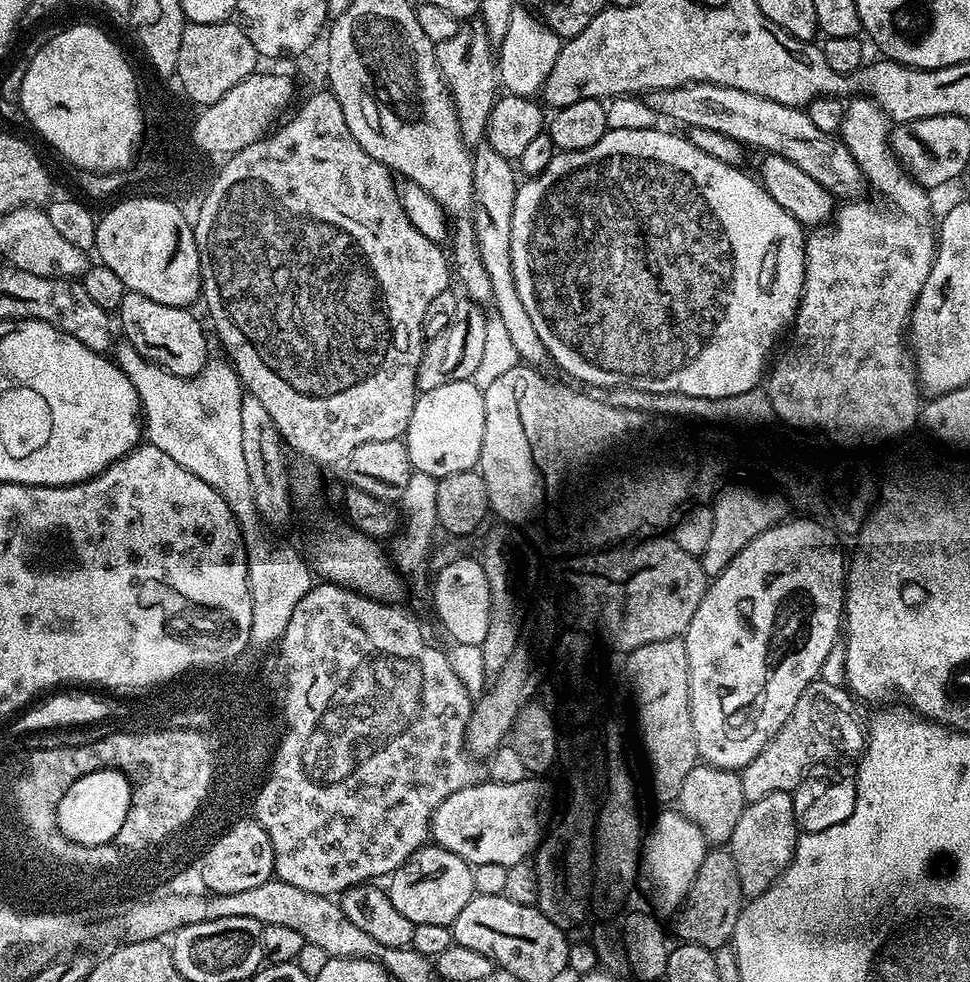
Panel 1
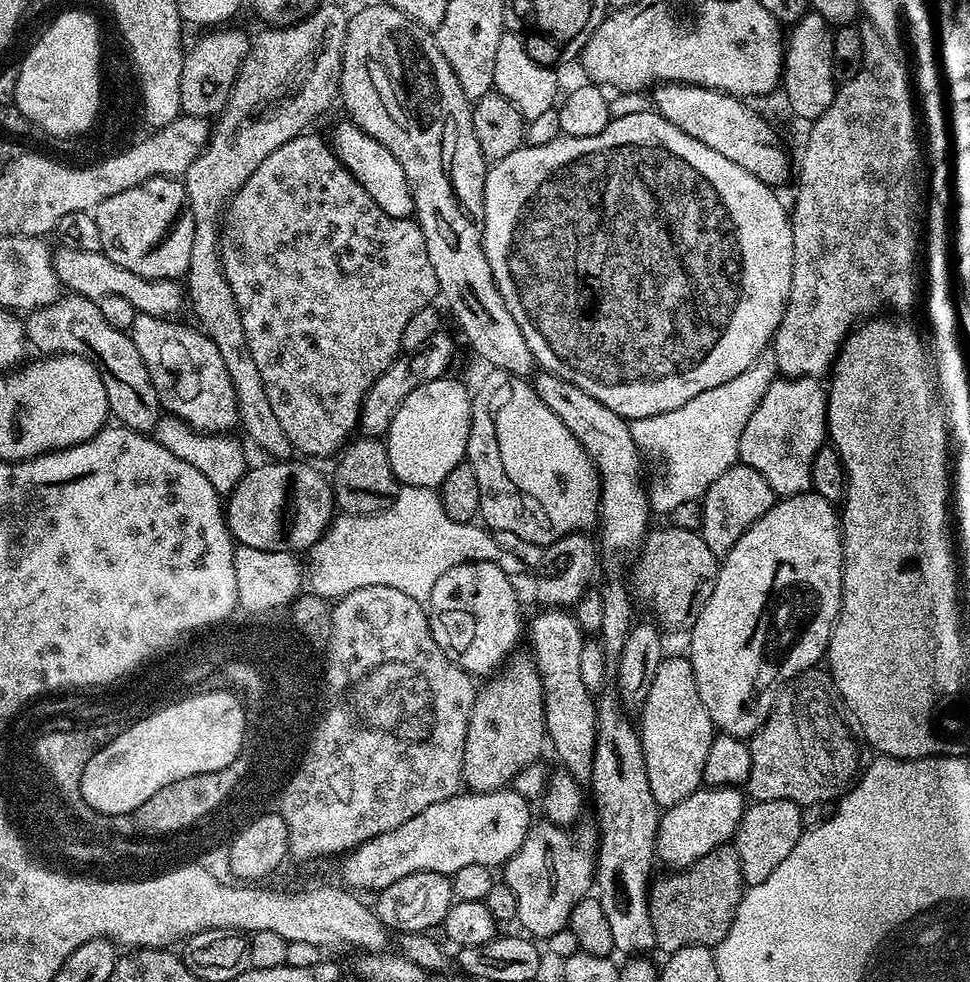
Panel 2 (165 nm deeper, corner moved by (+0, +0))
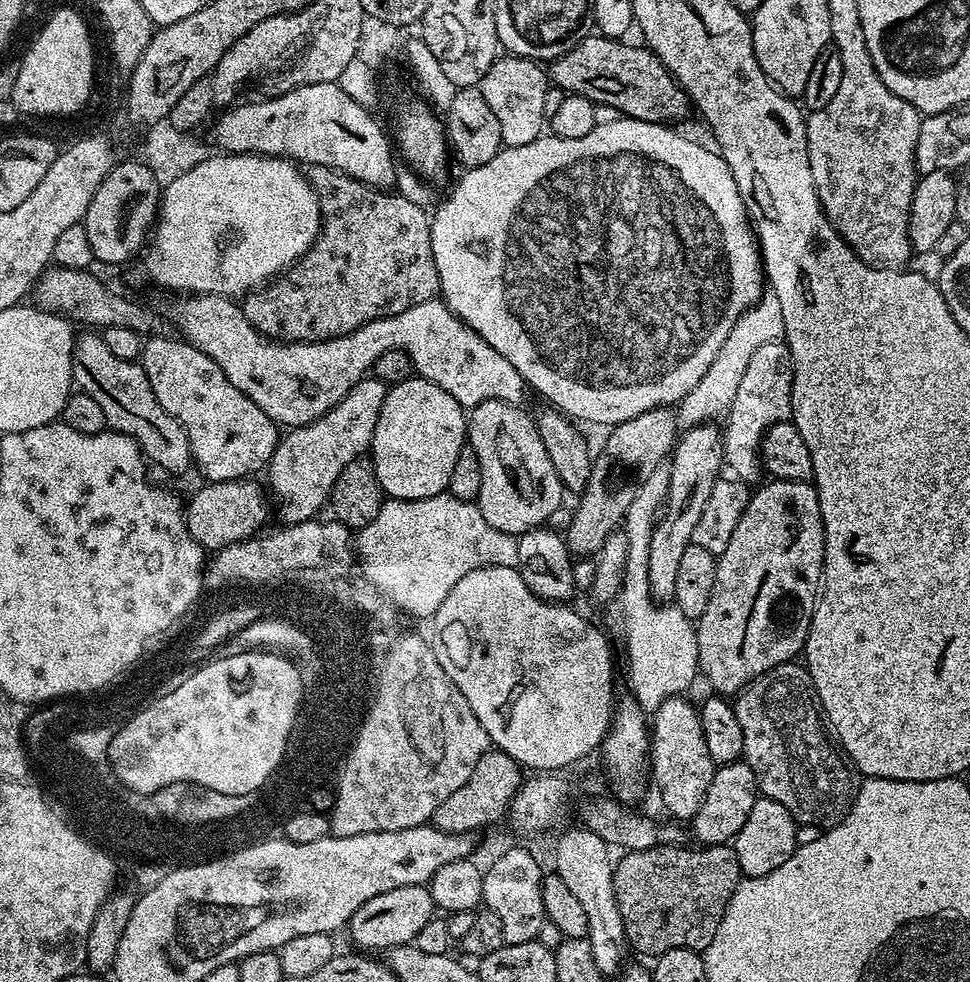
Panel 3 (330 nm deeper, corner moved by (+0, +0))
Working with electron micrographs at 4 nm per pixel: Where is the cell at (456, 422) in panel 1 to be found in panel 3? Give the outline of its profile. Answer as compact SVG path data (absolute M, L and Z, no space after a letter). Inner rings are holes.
M413 374L408 380L398 381L391 385L386 394L386 402L382 402L382 414L378 414L378 426L374 426L374 438L370 449L370 459L374 470L378 474L378 482L382 486L385 497L400 500L424 499L430 498L432 495L443 493L447 489L450 482L450 474L454 471L454 461L458 459L458 454L466 446L466 433L468 431L468 422L466 419L466 410L458 402L454 402L454 398L450 394L446 394L446 390L442 390L442 386L434 386L434 382L424 379L419 374Z

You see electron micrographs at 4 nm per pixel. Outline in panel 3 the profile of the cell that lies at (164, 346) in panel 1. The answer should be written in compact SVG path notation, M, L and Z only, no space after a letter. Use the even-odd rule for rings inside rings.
M153 336L144 340L144 351L140 353L139 363L146 370L146 378L150 378L150 386L154 390L154 398L173 416L186 430L186 438L190 442L190 450L195 467L205 481L222 483L227 480L243 480L252 478L255 472L263 473L268 467L268 459L274 454L278 443L278 426L238 386L230 386L230 378L218 370L218 366L202 350L180 338L172 336Z

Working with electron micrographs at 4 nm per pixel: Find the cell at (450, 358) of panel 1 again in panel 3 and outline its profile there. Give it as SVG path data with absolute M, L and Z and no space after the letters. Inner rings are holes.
M375 378L359 380L346 398L342 398L342 402L335 404L326 415L301 428L291 429L288 437L277 443L274 454L268 459L266 477L271 495L274 500L276 495L280 503L280 516L285 525L305 523L319 517L320 507L329 503L338 474L371 449L374 426L378 426L378 414L382 414L382 402L386 402L388 389L388 384Z

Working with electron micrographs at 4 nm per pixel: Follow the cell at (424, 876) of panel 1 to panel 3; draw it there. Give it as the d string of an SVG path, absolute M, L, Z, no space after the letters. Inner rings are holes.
M422 884L398 886L398 890L386 890L386 894L378 894L378 898L370 898L362 906L358 906L352 919L348 921L347 931L352 931L352 940L357 949L372 950L368 948L381 948L387 950L394 946L411 944L416 935L434 917L432 895Z

